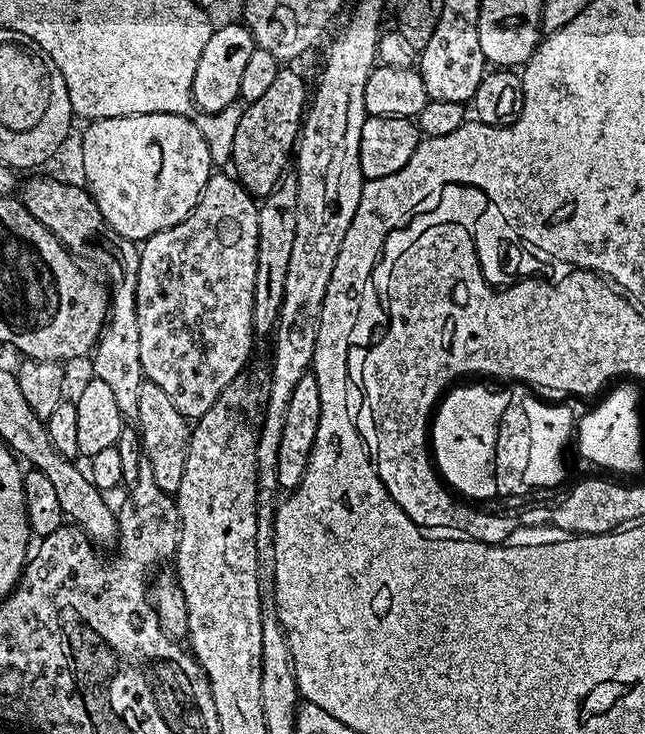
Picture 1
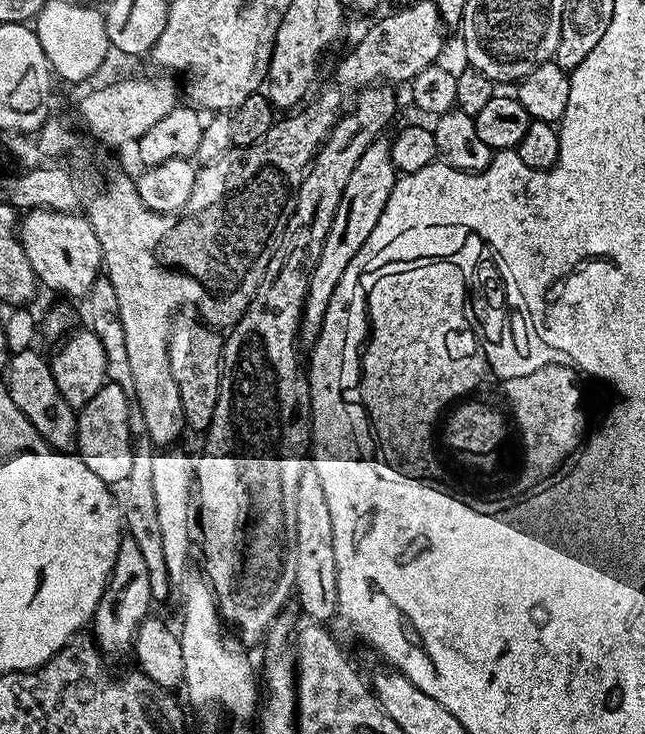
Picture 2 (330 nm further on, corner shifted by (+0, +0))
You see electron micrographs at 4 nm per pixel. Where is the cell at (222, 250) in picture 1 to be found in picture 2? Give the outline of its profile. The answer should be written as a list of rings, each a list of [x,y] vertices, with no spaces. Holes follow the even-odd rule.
[[[195,315],[183,316],[173,323],[172,331],[168,333],[170,374],[174,374],[174,382],[178,382],[185,425],[191,431],[193,428],[194,431],[204,434],[212,424],[214,406],[218,406],[222,336],[216,333],[219,331],[215,327],[205,324],[203,319]]]

